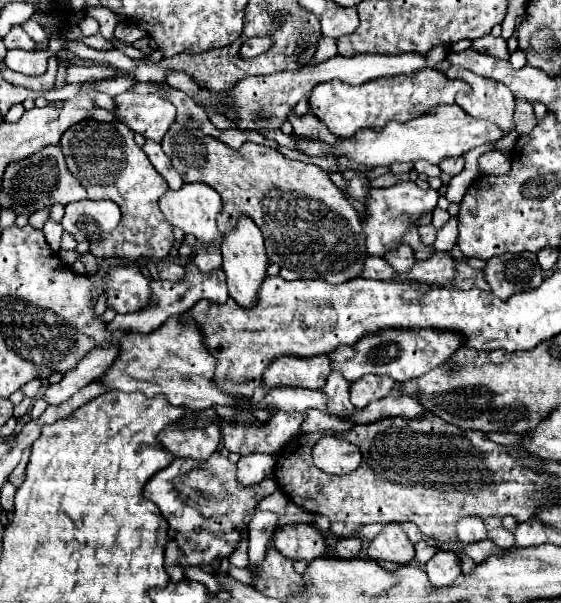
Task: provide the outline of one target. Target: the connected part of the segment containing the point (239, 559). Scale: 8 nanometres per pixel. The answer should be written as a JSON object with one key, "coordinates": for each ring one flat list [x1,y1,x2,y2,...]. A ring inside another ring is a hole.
{"coordinates":[[245,532,245,540,241,540,241,548,237,548,237,552,229,558,229,562,237,568,249,566,249,562,247,562,247,532]]}

